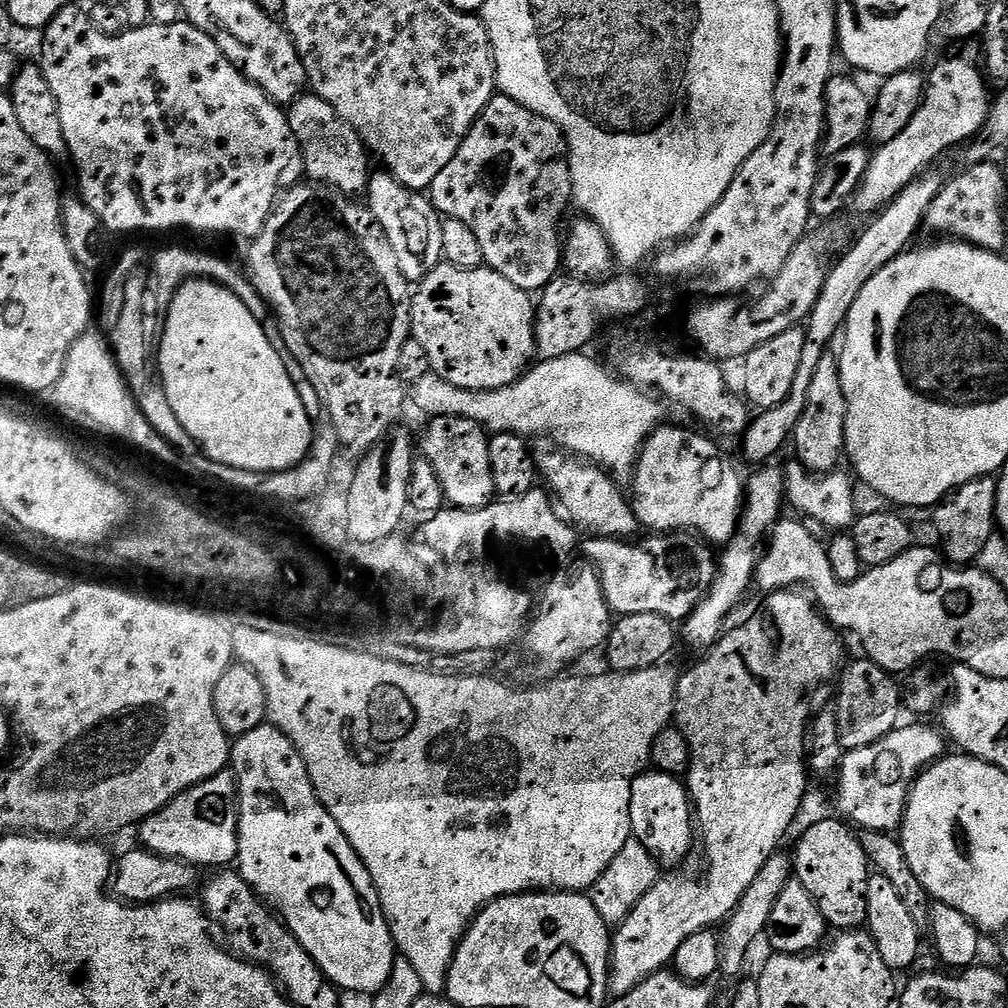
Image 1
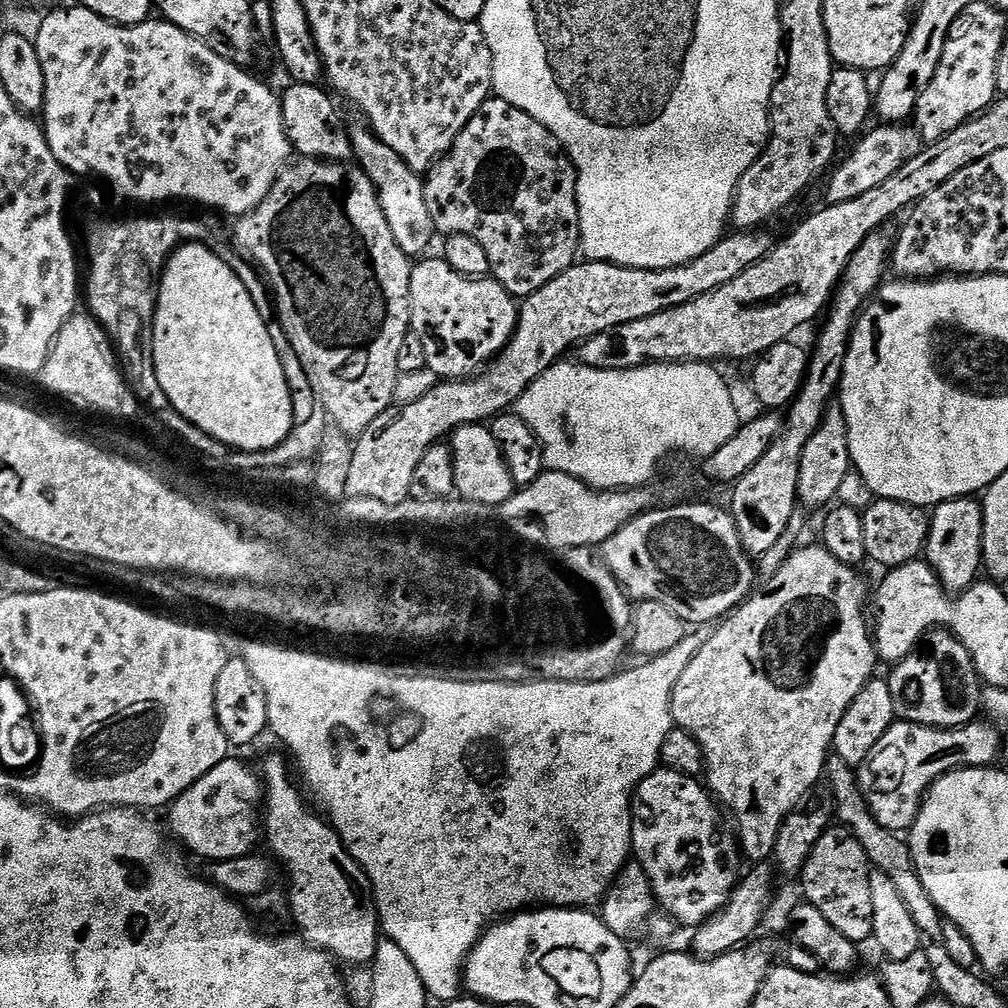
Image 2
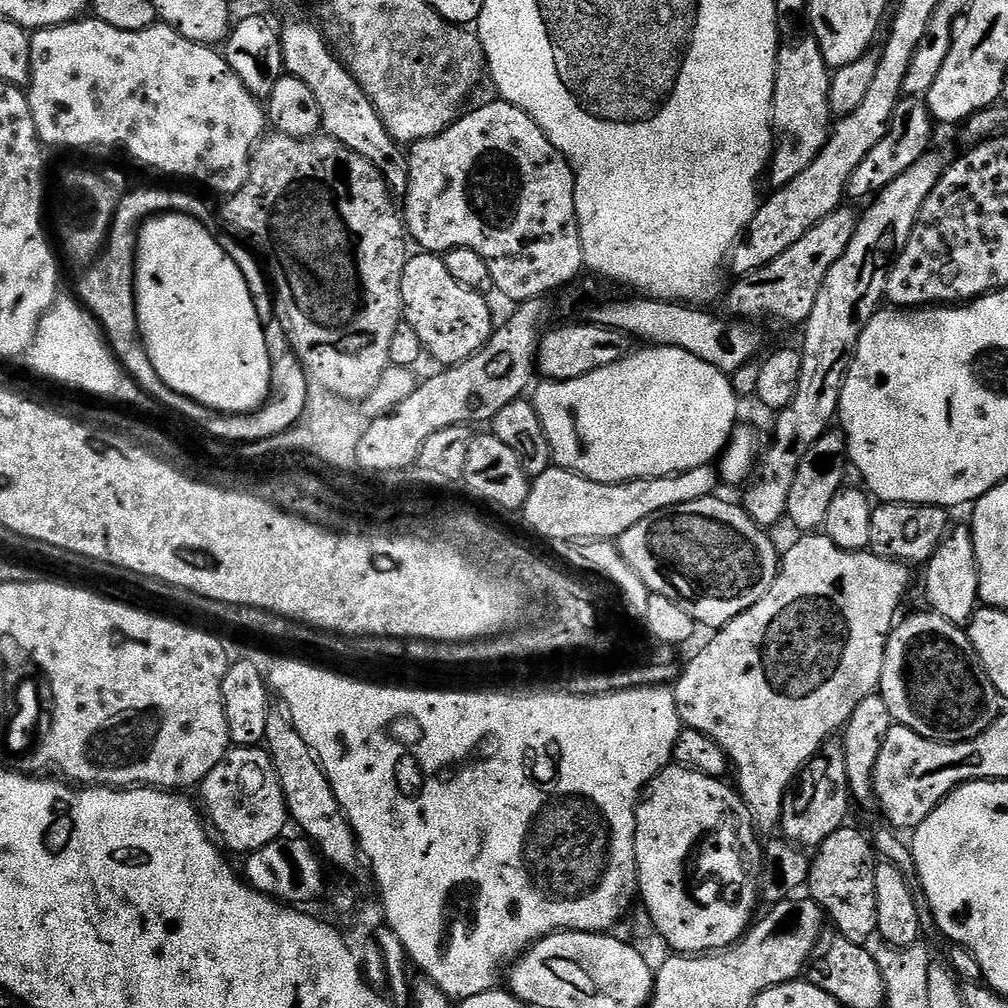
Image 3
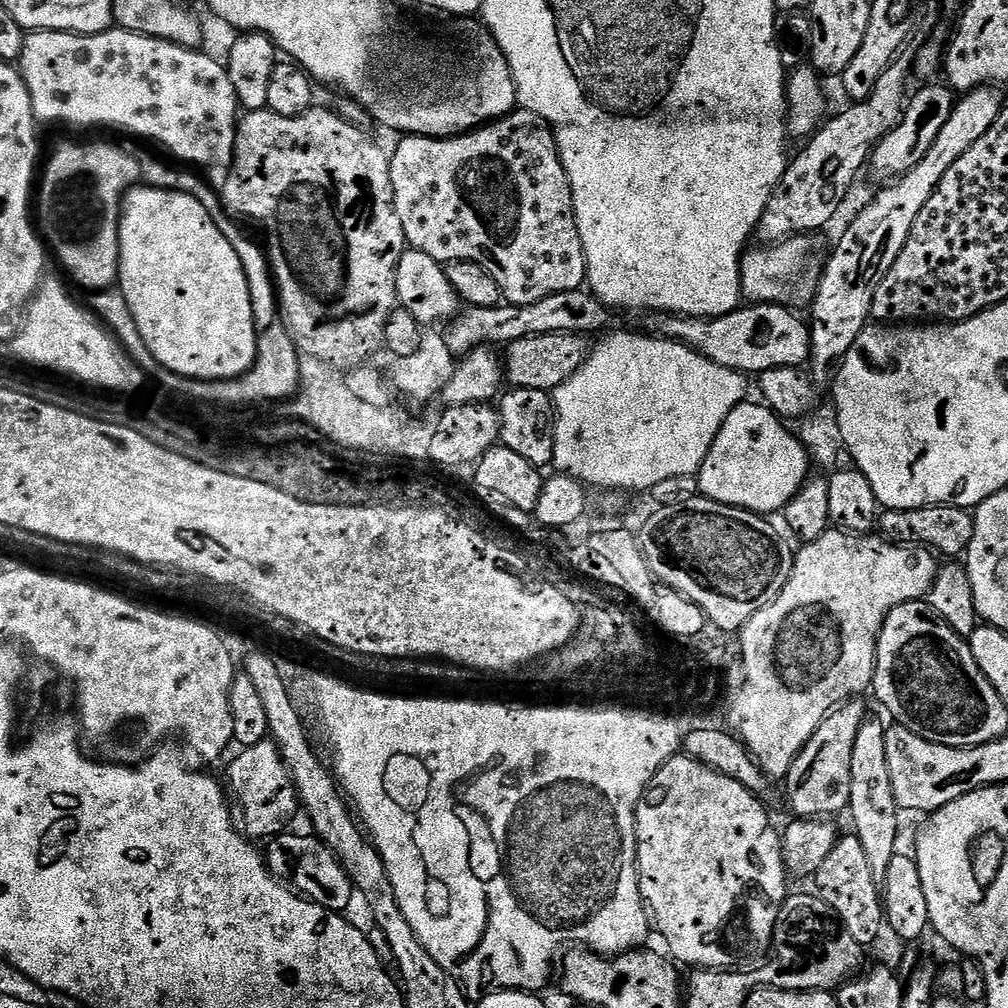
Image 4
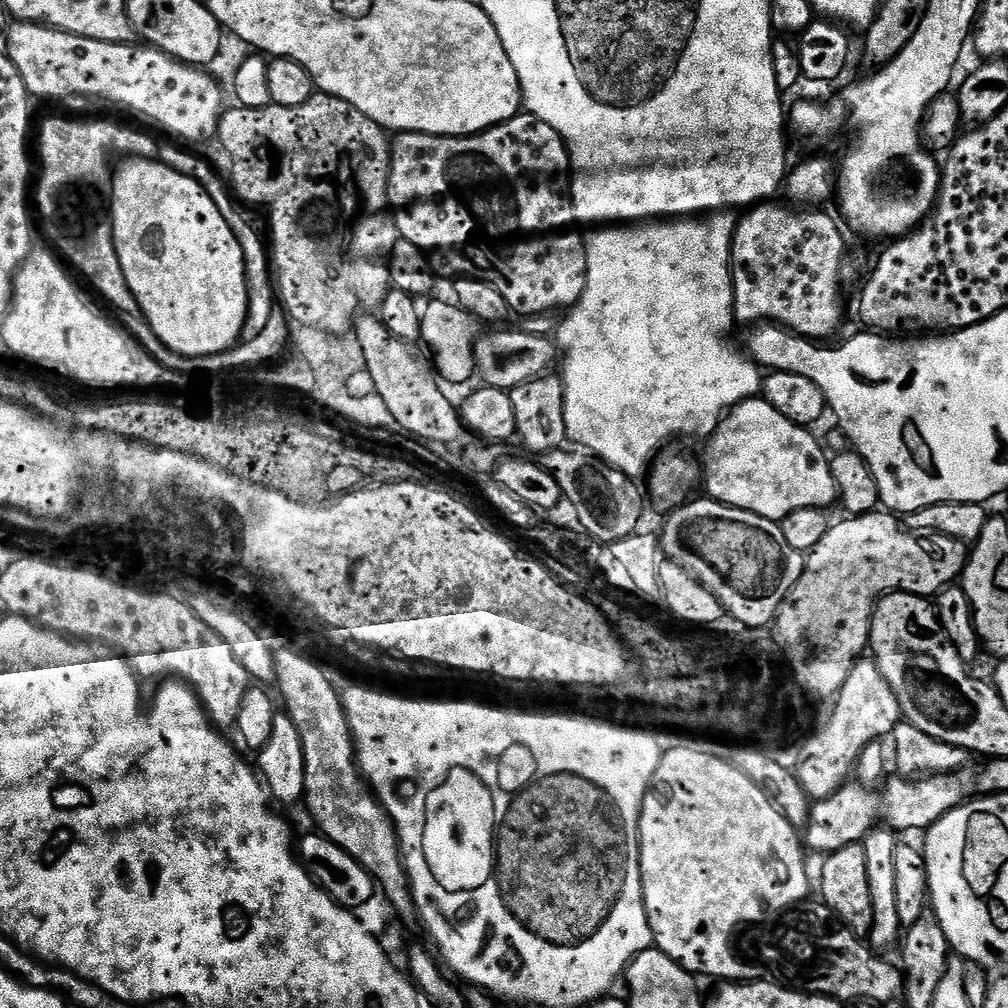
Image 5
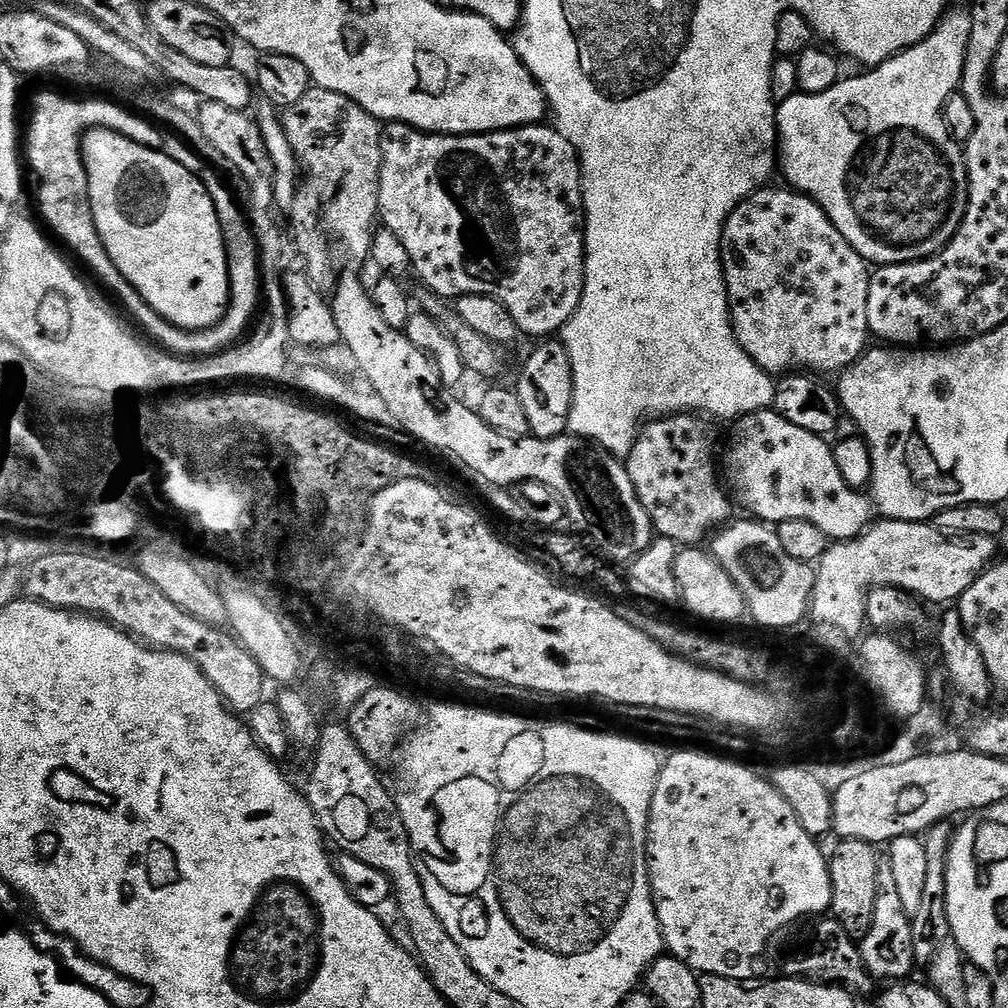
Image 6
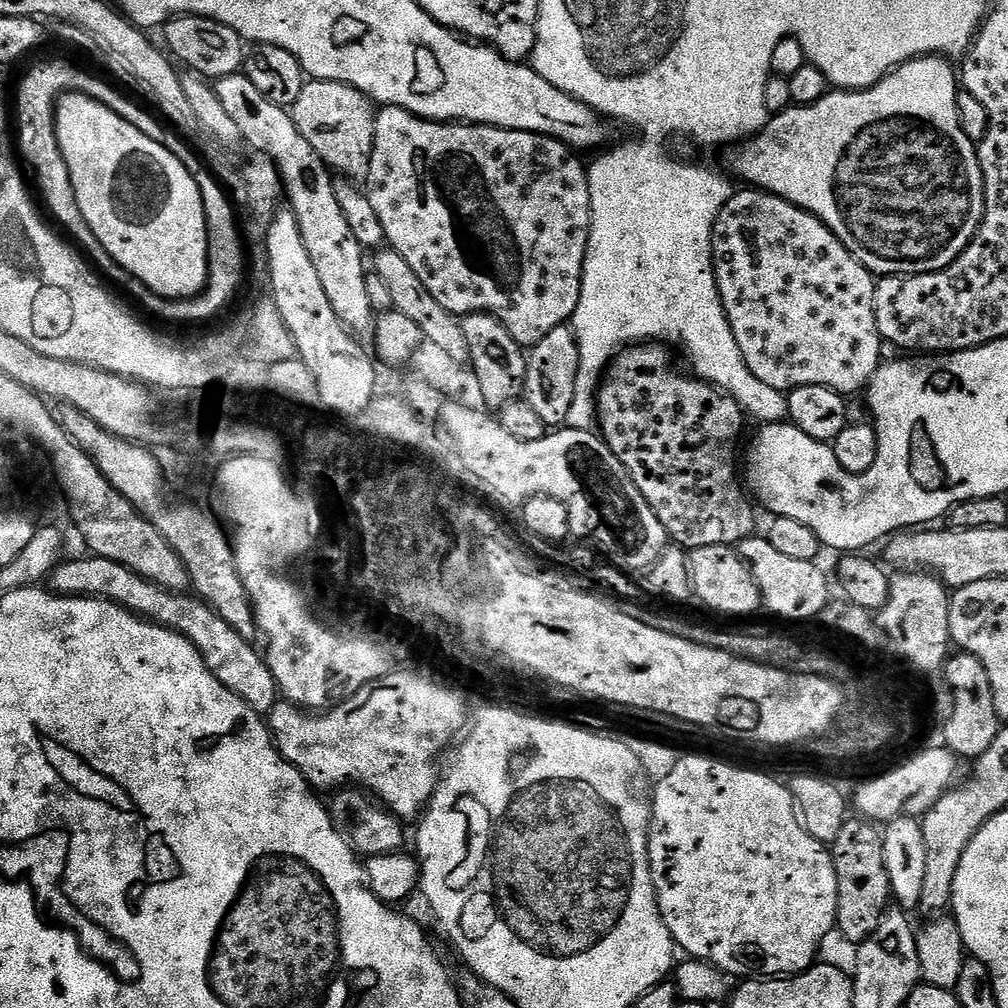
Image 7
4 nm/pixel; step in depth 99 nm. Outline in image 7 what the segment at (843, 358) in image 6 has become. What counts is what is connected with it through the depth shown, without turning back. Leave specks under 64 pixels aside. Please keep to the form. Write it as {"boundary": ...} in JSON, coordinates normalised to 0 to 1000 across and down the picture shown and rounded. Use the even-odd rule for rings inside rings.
{"boundary":[[[757,188],[727,189],[726,194],[716,204],[706,229],[706,263],[710,273],[709,281],[714,289],[714,299],[718,311],[722,313],[724,327],[728,331],[728,339],[732,339],[732,347],[736,347],[736,355],[740,363],[744,363],[744,371],[752,375],[752,379],[760,379],[760,383],[768,383],[768,387],[779,391],[787,389],[792,383],[819,383],[834,391],[841,389],[856,390],[867,375],[867,371],[875,360],[873,344],[875,338],[871,327],[871,315],[867,315],[867,292],[869,291],[870,275],[862,270],[851,256],[839,248],[839,244],[811,214],[788,204],[775,194]]]}

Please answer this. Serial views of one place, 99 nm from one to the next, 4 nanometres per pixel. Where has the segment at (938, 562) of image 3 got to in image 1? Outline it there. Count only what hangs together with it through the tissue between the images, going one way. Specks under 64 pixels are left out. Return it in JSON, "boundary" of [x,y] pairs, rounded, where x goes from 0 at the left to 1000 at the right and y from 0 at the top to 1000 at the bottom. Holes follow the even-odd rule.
{"boundary":[[[975,472],[958,482],[940,489],[928,501],[929,532],[936,551],[949,562],[960,562],[971,557],[974,542],[989,527],[988,523],[988,476],[984,472]]]}

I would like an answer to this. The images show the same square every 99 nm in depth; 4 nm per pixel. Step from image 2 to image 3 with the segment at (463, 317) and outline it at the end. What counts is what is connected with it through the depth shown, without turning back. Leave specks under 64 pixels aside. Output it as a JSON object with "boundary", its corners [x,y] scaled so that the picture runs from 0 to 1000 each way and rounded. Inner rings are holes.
{"boundary":[[[406,253],[403,268],[399,268],[400,316],[411,323],[415,335],[419,335],[422,350],[429,352],[437,363],[456,361],[478,347],[488,333],[490,320],[485,295],[453,280],[436,253],[416,253]]]}

